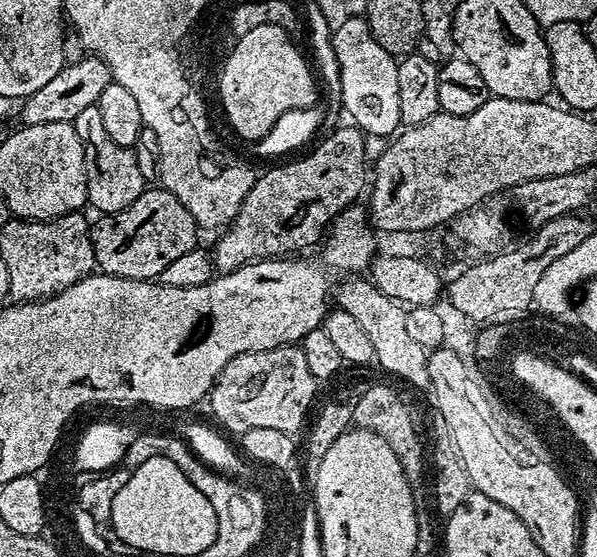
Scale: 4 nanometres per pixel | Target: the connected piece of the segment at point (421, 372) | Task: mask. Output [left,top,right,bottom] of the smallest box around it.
[335,277,430,386]

